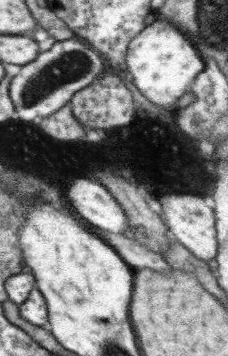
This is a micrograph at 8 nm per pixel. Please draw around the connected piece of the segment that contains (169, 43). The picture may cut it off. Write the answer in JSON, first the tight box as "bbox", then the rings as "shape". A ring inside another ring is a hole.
{"bbox":[124,19,202,112],"shape":[[[162,19],[155,20],[128,43],[127,55],[124,56],[126,73],[130,75],[132,85],[161,112],[169,112],[168,105],[174,105],[202,71],[199,51],[175,26]]]}

